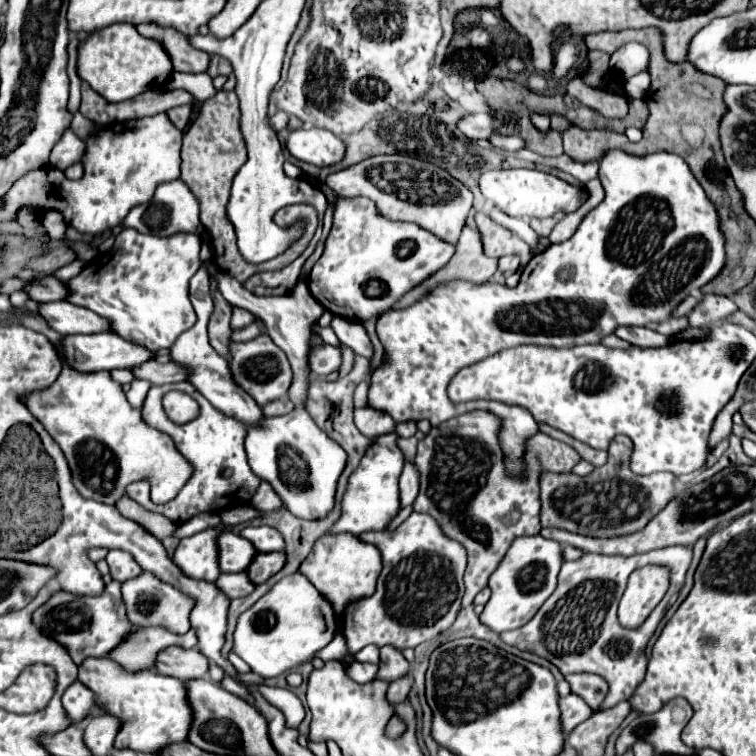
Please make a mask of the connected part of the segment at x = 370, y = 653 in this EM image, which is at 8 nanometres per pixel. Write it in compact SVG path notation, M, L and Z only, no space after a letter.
M365 646L355 654L355 660L359 662L379 662L379 648L377 646Z

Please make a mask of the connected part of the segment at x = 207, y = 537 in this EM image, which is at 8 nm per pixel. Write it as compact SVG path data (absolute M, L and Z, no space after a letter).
M225 526L209 528L181 540L173 556L175 564L191 578L217 580L221 576L221 568L217 566L217 534L221 534L221 530L225 530Z

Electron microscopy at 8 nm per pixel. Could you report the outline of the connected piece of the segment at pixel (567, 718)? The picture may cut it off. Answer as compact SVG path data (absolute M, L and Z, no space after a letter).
M569 694L569 696L561 698L559 706L561 706L561 722L563 722L565 734L569 734L575 726L585 722L593 712L593 710L589 710L589 706L585 706L585 700L579 698L577 694Z

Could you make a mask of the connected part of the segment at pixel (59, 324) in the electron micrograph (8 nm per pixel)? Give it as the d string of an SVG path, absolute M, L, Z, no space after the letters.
M49 302L39 308L39 314L47 320L51 328L69 336L69 334L99 334L111 332L113 326L107 318L91 312L89 308L75 306L71 302Z

